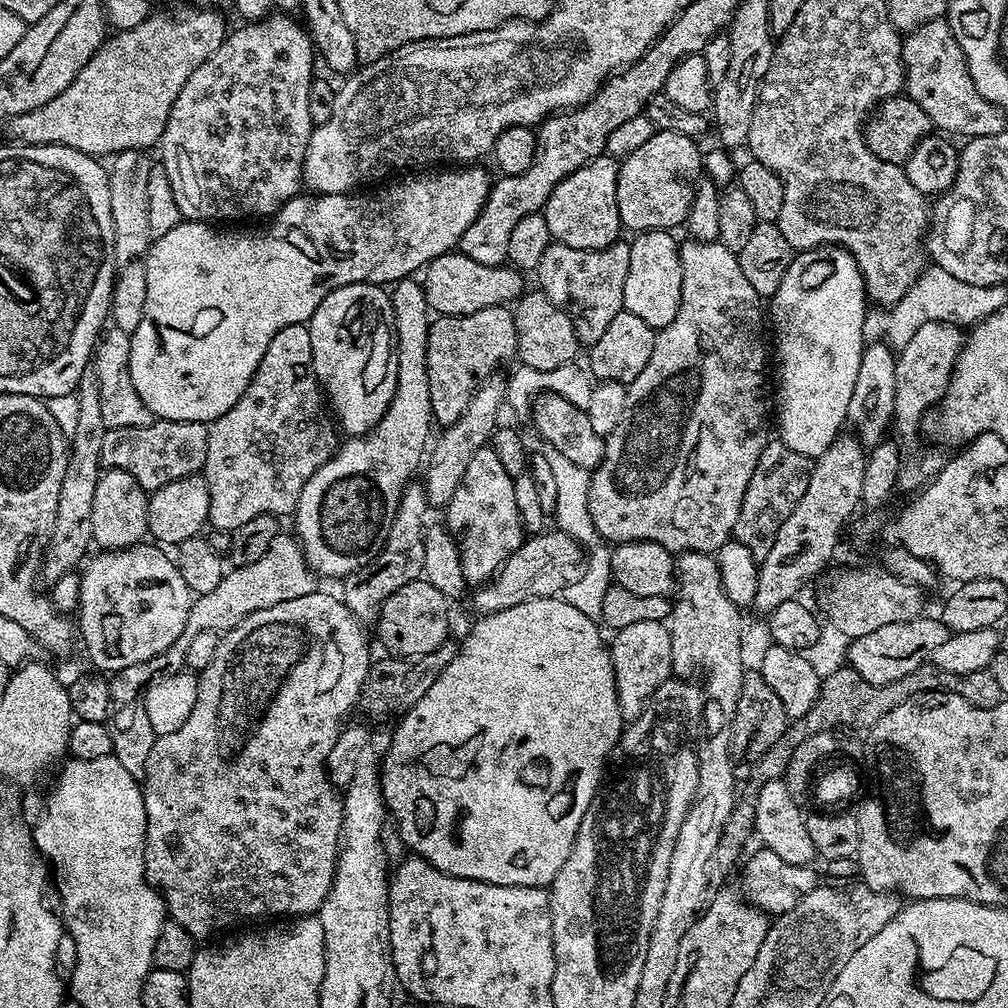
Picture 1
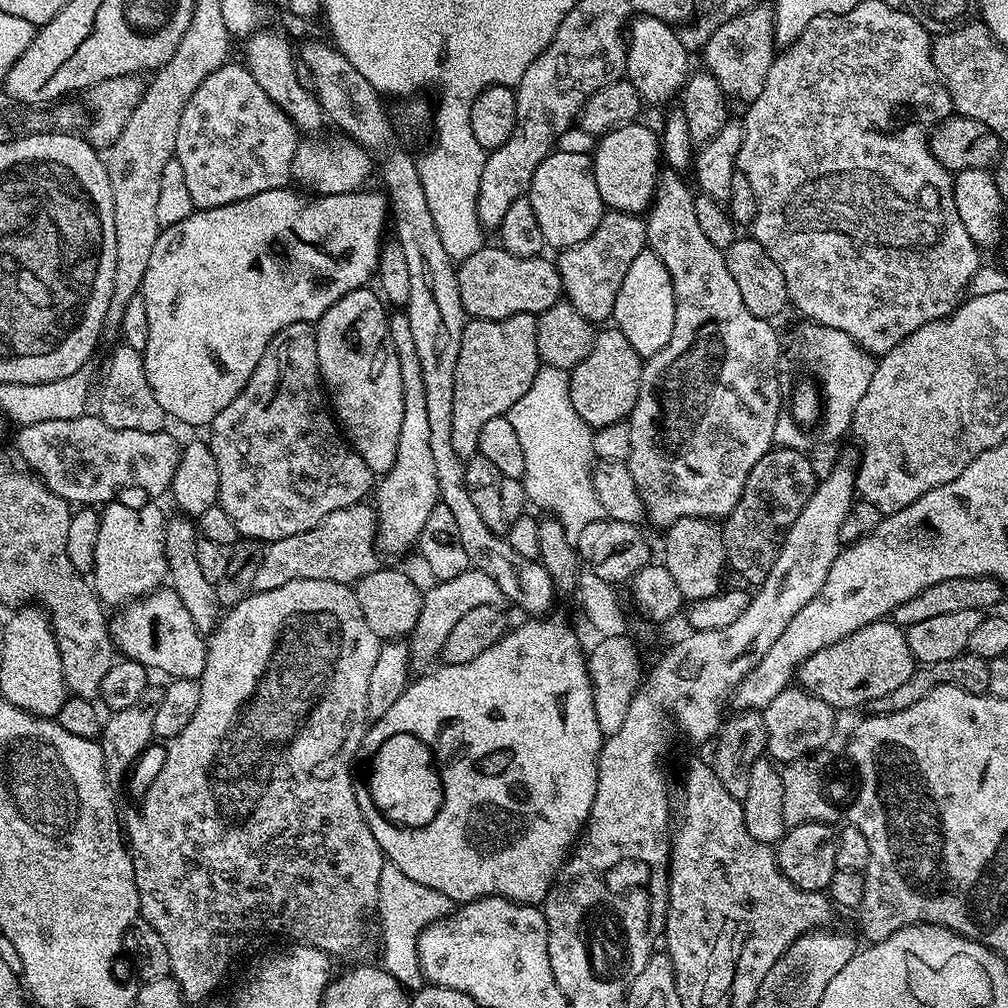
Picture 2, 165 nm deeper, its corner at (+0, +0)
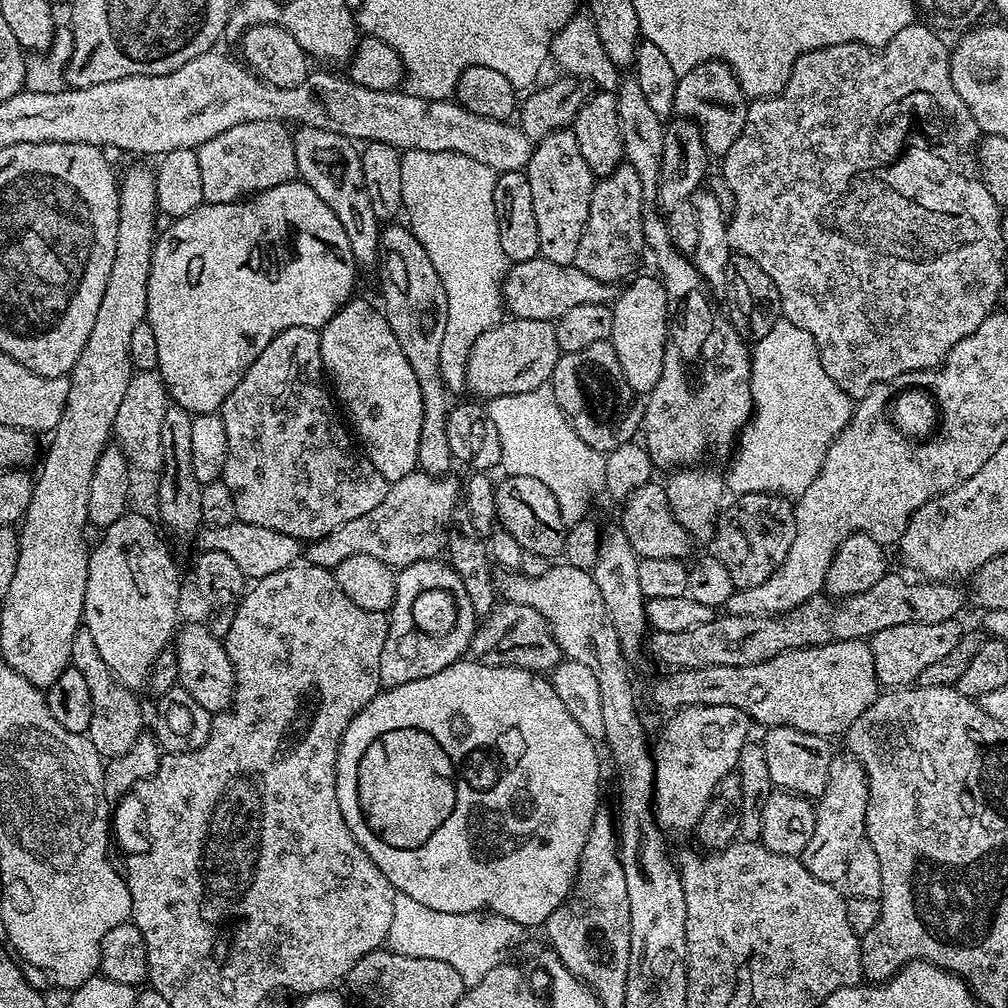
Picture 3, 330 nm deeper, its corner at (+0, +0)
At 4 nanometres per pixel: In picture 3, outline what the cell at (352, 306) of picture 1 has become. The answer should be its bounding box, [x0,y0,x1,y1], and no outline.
[319,298,422,482]

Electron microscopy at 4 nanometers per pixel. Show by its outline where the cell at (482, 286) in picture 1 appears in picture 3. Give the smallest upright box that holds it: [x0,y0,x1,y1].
[502,258,618,322]

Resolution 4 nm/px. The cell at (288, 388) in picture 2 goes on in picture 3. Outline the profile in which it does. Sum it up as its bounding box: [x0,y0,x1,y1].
[218,328,390,542]

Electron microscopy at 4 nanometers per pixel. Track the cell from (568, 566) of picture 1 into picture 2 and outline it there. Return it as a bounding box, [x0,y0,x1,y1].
[406,566,505,674]

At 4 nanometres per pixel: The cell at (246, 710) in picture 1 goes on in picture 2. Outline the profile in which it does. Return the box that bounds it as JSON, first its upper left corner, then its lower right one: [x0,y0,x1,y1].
[126,578,386,1005]

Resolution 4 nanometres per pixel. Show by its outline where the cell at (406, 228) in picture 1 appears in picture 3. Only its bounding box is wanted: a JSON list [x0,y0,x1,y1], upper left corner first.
[146,182,358,413]

